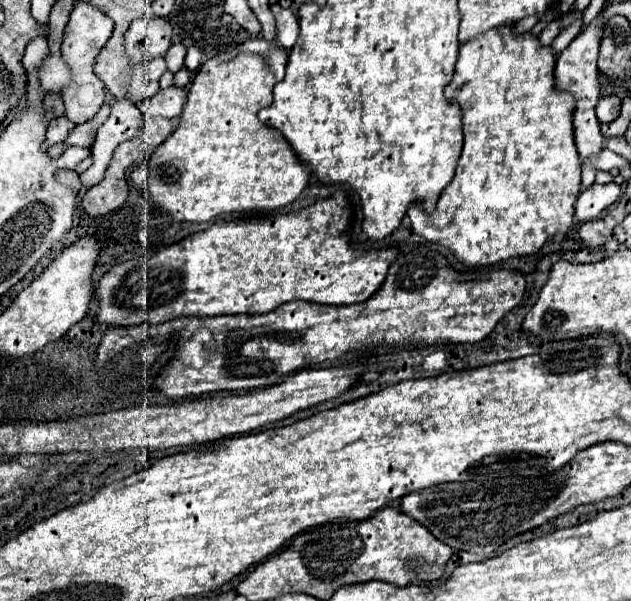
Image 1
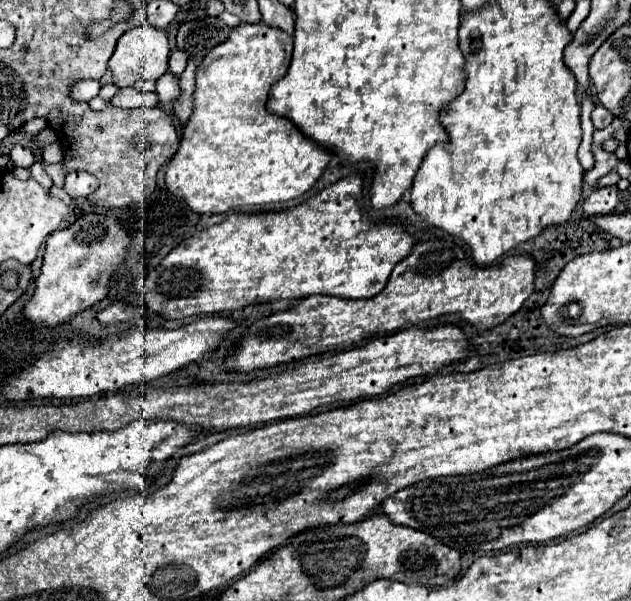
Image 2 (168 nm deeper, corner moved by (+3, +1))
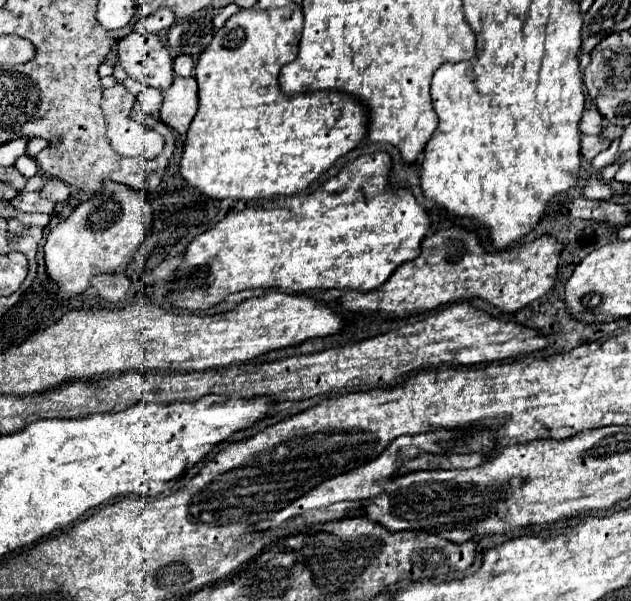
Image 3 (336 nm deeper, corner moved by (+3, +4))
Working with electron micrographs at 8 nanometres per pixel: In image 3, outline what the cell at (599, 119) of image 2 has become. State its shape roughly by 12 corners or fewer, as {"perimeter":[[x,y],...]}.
{"perimeter":[[596,109],[584,111],[580,133],[600,135],[604,117]]}

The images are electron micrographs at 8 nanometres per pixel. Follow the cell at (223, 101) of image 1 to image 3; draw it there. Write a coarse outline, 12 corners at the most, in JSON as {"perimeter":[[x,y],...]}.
{"perimeter":[[302,7],[240,9],[194,69],[182,177],[296,195],[368,131],[340,91],[284,95]]}

